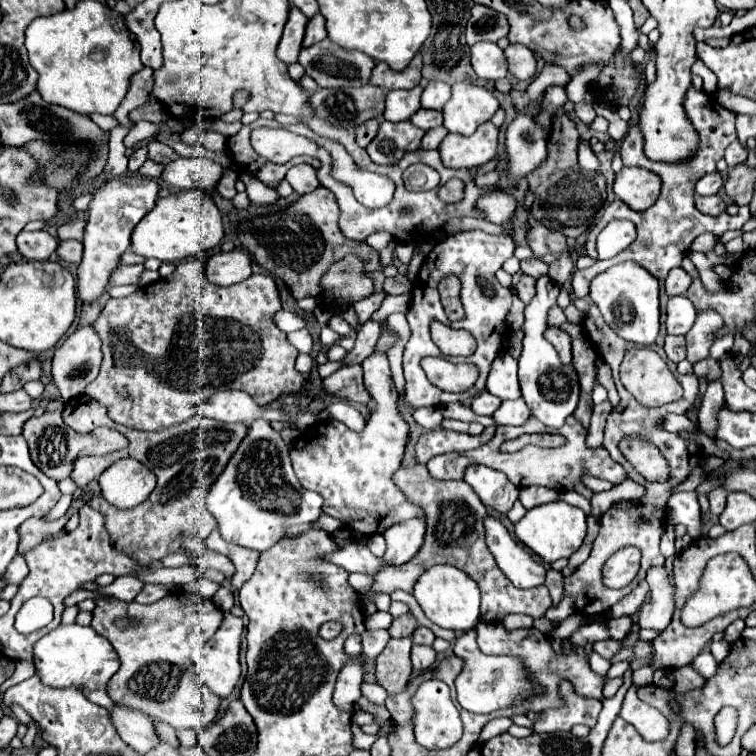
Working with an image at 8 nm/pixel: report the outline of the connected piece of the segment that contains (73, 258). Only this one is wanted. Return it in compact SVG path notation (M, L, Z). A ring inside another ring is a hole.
M61 241L59 247L57 247L57 255L67 261L67 263L79 263L81 261L81 255L83 255L83 249L81 249L81 243L79 241Z

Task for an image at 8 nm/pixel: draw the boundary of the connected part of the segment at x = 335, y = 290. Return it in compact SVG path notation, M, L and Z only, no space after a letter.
M349 255L335 263L325 273L321 285L327 289L327 293L323 293L325 303L341 299L355 303L373 293L373 281L363 273L363 263L355 255Z

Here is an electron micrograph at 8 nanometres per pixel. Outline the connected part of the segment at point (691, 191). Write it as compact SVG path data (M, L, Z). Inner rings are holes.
M689 87L687 91L687 97L685 97L685 113L687 113L687 119L691 121L691 125L695 127L697 131L697 139L699 139L699 147L695 149L695 153L691 153L691 157L687 157L687 161L677 161L677 163L663 163L663 161L651 161L647 159L645 151L643 151L643 133L639 131L639 125L633 125L627 133L627 137L623 139L621 143L621 157L623 157L623 163L629 165L629 167L645 167L653 173L657 173L663 181L663 187L661 187L661 195L659 199L645 211L637 213L633 211L631 207L627 207L621 199L615 199L607 209L605 209L605 215L599 219L599 223L589 231L589 237L587 237L587 243L585 243L585 249L587 249L587 255L595 259L595 263L589 267L589 269L583 269L583 271L575 271L573 273L573 279L571 279L571 291L577 299L583 299L587 297L589 293L589 283L593 281L595 275L599 275L601 271L609 269L611 265L615 263L621 263L621 261L637 261L641 267L645 267L653 277L657 279L665 279L667 273L673 269L673 267L681 267L681 261L687 257L689 249L691 249L691 243L697 235L705 233L705 231L711 231L715 235L721 235L729 229L741 229L743 223L749 219L749 207L739 207L739 213L737 215L727 215L723 213L723 217L711 217L711 215L703 215L701 211L695 209L693 205L693 195L695 195L695 183L699 177L707 175L707 173L713 173L715 171L715 165L717 161L723 157L723 151L727 149L727 145L731 141L737 139L737 131L735 131L735 113L725 109L713 95L707 95L703 91L697 91L695 87ZM613 219L629 219L635 223L637 227L637 239L625 249L621 251L619 255L611 257L611 259L605 259L601 261L597 257L597 249L595 249L595 239L599 235L599 231Z

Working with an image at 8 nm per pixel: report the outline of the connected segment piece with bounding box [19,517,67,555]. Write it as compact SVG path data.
M31 517L27 519L21 527L19 527L19 555L25 555L27 551L31 551L33 547L37 547L39 543L47 541L49 537L55 537L59 531L63 531L67 523L67 517L55 519L55 521L45 521L39 517Z

